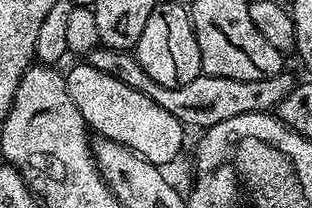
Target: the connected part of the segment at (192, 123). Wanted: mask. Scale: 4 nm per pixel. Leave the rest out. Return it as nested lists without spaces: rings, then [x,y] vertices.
[[[98,46],[90,50],[87,62],[95,70],[103,70],[103,74],[111,74],[111,78],[119,78],[123,86],[131,86],[131,90],[139,90],[147,98],[151,98],[167,114],[171,114],[186,129],[204,130],[219,126],[219,122],[227,122],[227,118],[239,118],[239,114],[255,114],[256,112],[272,113],[278,102],[287,98],[287,94],[293,89],[295,80],[288,74],[282,74],[275,78],[263,78],[262,80],[244,80],[243,78],[219,78],[218,76],[199,75],[184,86],[163,86],[155,82],[143,70],[136,55],[132,51],[124,52],[114,48]]]

